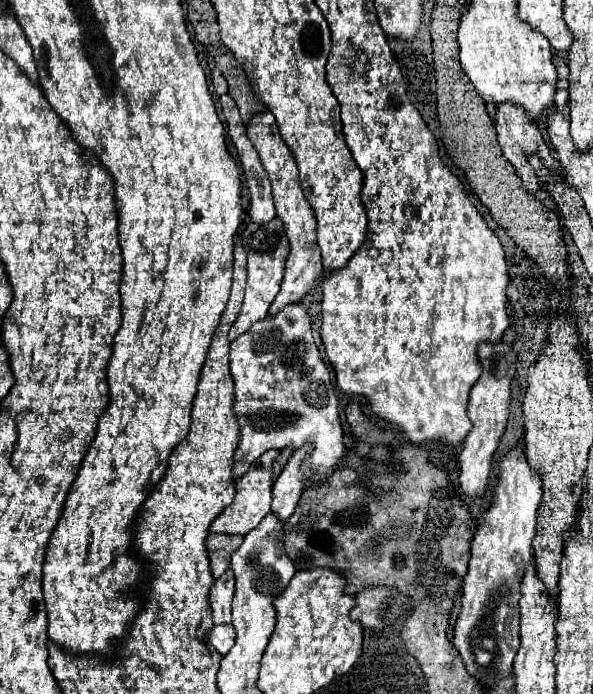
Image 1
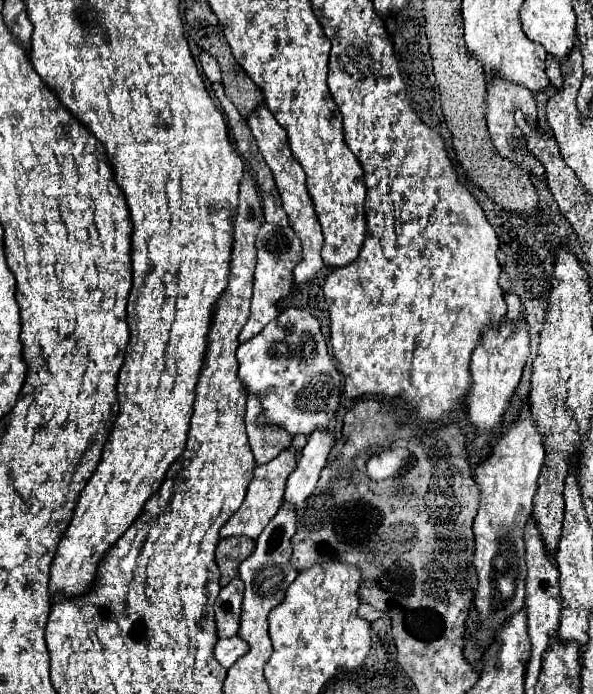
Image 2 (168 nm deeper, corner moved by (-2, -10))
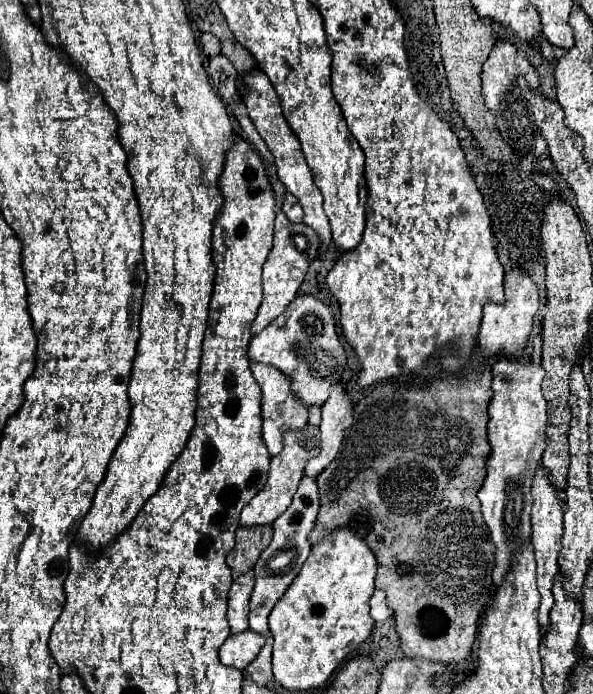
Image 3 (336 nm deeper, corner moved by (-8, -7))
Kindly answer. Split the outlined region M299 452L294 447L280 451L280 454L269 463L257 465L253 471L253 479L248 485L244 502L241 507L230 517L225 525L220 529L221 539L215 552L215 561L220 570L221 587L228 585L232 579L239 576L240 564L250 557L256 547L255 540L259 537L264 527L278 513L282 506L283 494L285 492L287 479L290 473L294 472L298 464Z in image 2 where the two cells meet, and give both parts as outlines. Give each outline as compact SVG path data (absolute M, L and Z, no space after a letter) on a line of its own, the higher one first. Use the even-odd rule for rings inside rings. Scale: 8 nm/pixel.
M294 447L280 451L280 454L269 463L257 465L253 471L253 479L248 485L244 502L241 507L230 517L225 525L220 529L221 538L241 536L251 537L256 540L268 522L278 513L282 506L283 494L285 492L287 479L290 473L294 472L298 464L299 452Z
M244 535L220 539L215 552L215 561L221 574L219 582L221 587L225 587L239 576L240 564L250 557L255 547L255 540Z

